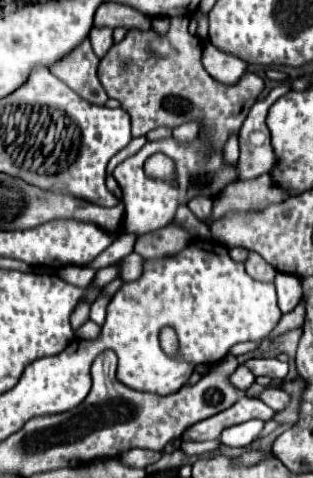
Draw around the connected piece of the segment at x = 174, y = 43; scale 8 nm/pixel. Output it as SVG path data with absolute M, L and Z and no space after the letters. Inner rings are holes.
M175 16L165 38L159 38L153 30L129 30L125 40L115 44L101 60L99 80L107 96L119 100L121 108L129 114L133 138L161 126L173 130L185 122L197 122L201 132L209 130L209 146L223 150L229 136L239 132L249 108L261 94L263 80L253 72L245 72L241 82L233 86L211 78L201 64L203 42L191 36L187 26L187 16Z

